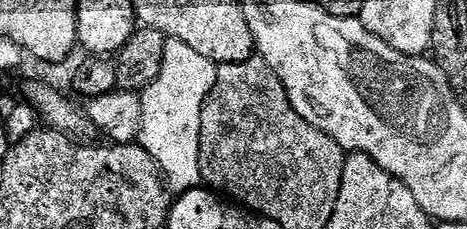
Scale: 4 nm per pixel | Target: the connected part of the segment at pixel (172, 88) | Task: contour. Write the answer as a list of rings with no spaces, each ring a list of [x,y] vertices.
[[[166,38],[163,62],[157,73],[159,77],[151,87],[154,103],[153,106],[148,106],[147,114],[143,116],[142,132],[136,136],[135,141],[143,150],[147,150],[153,155],[160,170],[166,175],[168,184],[176,190],[179,188],[179,191],[198,188],[201,183],[199,179],[201,177],[201,141],[205,123],[204,109],[211,93],[213,92],[213,97],[219,85],[216,78],[218,75],[220,77],[221,73],[220,70],[218,73],[216,69],[219,69],[216,62],[191,45],[185,44],[182,38]]]

